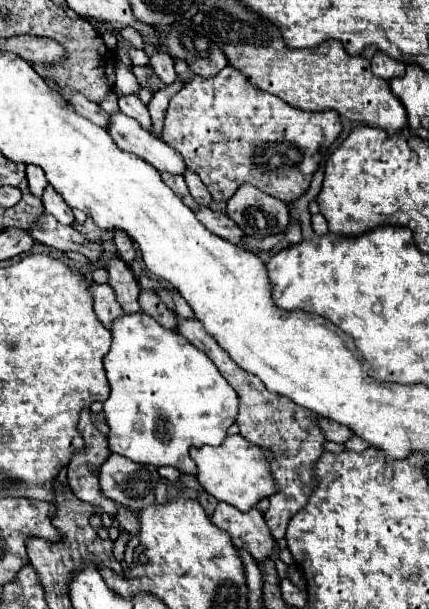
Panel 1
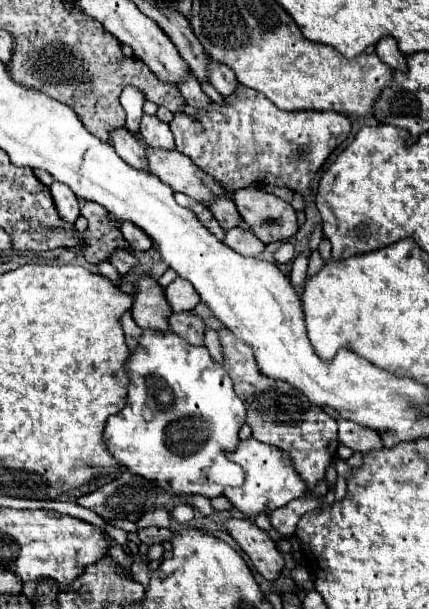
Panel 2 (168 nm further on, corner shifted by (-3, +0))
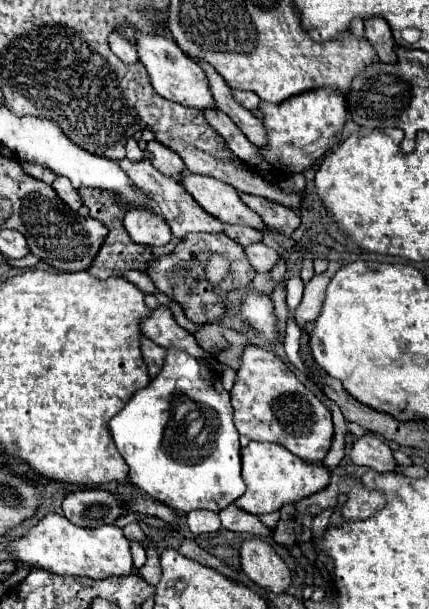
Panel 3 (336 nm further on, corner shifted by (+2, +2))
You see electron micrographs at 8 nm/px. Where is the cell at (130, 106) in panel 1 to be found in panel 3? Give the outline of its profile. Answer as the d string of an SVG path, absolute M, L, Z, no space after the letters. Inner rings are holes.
M152 140L148 142L146 150L144 150L144 156L160 170L160 172L166 172L166 176L178 176L178 172L184 172L186 166L182 162L182 158L170 150L168 146L164 146L162 142L158 140Z

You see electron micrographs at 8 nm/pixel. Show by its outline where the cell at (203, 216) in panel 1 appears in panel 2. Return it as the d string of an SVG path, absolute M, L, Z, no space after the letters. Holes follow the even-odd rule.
M245 228L229 230L225 244L235 252L239 252L241 256L253 256L253 258L257 258L265 250L265 244L259 242L259 238L255 238L255 234L251 234Z

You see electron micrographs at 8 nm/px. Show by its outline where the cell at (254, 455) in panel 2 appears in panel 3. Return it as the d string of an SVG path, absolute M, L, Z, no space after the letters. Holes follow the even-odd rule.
M250 442L242 448L242 478L246 482L246 492L234 504L248 514L262 516L318 492L318 488L324 488L330 482L330 472L322 464L308 464L296 458L284 446L272 442Z

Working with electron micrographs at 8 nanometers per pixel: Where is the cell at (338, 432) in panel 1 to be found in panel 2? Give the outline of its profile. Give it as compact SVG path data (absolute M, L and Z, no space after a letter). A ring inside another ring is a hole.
M339 418L337 422L339 422L339 440L345 446L349 446L351 450L361 452L361 454L369 454L371 450L383 448L383 440L373 430L363 428L363 426L343 420L343 418Z

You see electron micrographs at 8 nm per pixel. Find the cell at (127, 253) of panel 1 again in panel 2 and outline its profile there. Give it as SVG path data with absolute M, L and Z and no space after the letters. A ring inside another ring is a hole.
M123 222L121 232L133 250L149 250L153 246L151 238L147 238L147 234L143 234L143 230L135 228L131 222Z

